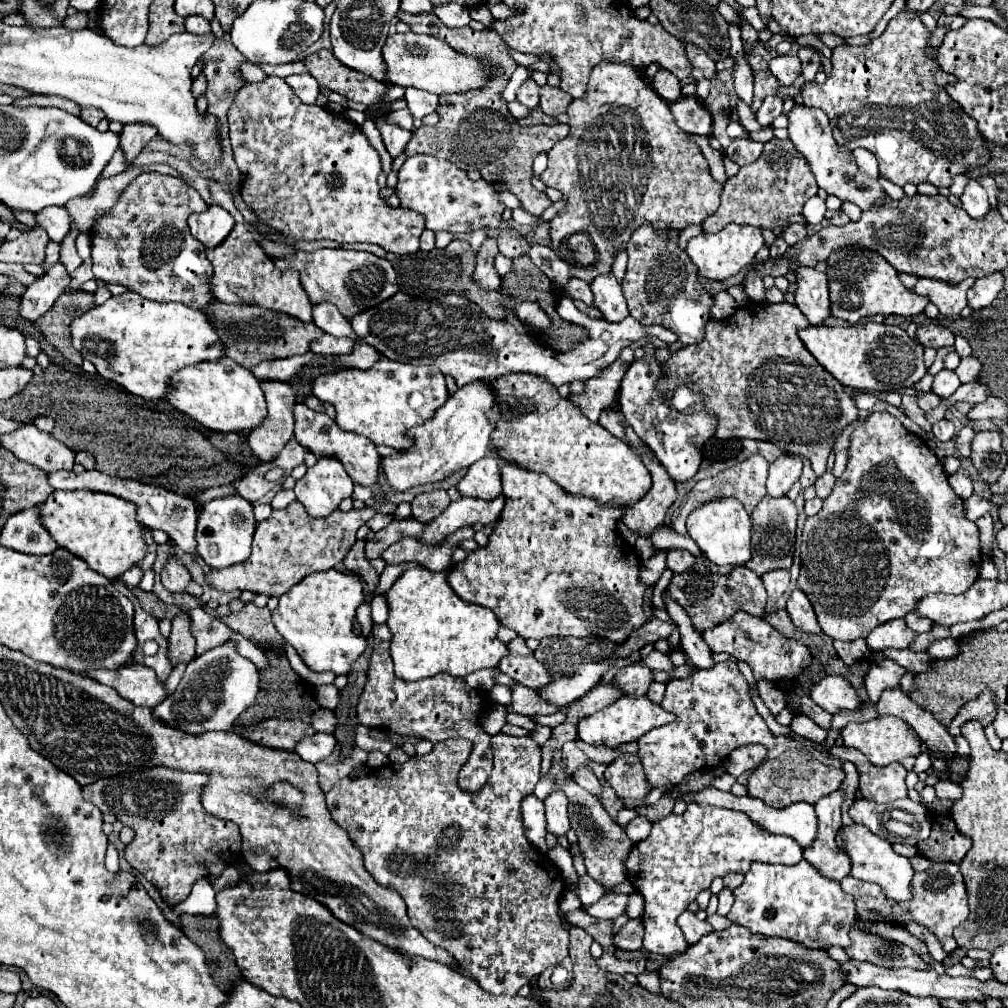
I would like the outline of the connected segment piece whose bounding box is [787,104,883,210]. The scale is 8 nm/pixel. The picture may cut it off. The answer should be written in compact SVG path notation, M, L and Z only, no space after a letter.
M795 104L793 110L787 114L789 118L789 140L795 144L795 148L807 158L811 172L817 178L819 188L827 190L827 194L835 194L841 200L855 202L861 210L867 210L873 206L875 200L881 198L883 188L875 178L867 178L859 174L855 158L849 148L839 148L835 144L831 124L827 120L827 114L823 114L821 108L807 108L805 104Z

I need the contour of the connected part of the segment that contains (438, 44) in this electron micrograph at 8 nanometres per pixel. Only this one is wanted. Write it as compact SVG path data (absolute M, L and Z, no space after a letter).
M391 34L383 46L383 60L387 68L387 80L391 84L415 86L433 94L467 92L471 88L481 88L487 80L487 68L479 60L455 52L441 38L425 34Z

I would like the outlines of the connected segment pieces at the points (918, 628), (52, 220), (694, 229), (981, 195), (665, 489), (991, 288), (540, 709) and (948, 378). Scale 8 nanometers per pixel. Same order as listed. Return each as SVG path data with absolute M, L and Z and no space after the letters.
M909 612L909 614L905 616L905 622L907 622L907 626L909 626L911 630L915 630L915 632L929 632L929 630L933 628L931 620L919 618L919 616L917 616L917 614L913 614L913 612Z
M43 208L43 212L35 214L35 228L43 228L51 240L61 242L69 232L69 214L65 208Z
M691 225L684 230L681 230L680 236L679 236L679 247L682 250L685 250L688 244L688 241L700 233L702 233L702 227L701 225Z
M969 178L967 186L965 186L965 192L961 196L961 202L963 202L963 208L967 210L967 214L971 218L983 218L989 212L987 192L985 192L985 188L977 180Z
M635 448L635 452L647 464L647 468L653 476L653 486L651 486L651 492L647 492L637 504L633 504L631 508L625 508L621 522L637 536L635 550L637 550L639 558L647 560L655 552L651 534L665 524L665 514L667 514L669 506L675 502L677 490L675 490L675 482L669 478L667 470L659 462L651 460L637 448Z
M993 272L991 276L975 280L973 288L967 292L967 302L973 310L989 306L999 292L1005 288L1005 276L1001 272Z
M521 684L513 688L513 702L507 706L511 712L521 712L521 714L555 714L559 708L551 708L551 704L543 704L539 700L539 694L535 690L529 690Z
M941 370L933 380L933 392L941 398L949 398L961 386L957 374L953 370Z

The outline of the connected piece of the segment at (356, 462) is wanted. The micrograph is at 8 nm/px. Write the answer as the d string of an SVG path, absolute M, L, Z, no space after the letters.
M299 402L295 406L295 438L299 444L307 446L309 450L313 450L317 456L321 454L329 454L329 456L335 456L337 460L343 462L347 474L351 476L351 480L359 486L365 486L365 488L371 488L373 490L373 498L377 502L385 502L387 494L381 492L381 486L377 482L379 478L379 452L377 452L377 446L367 440L365 436L359 436L359 434L353 434L353 432L343 432L335 420L331 420L327 414L317 414L315 410L307 408L303 402Z

